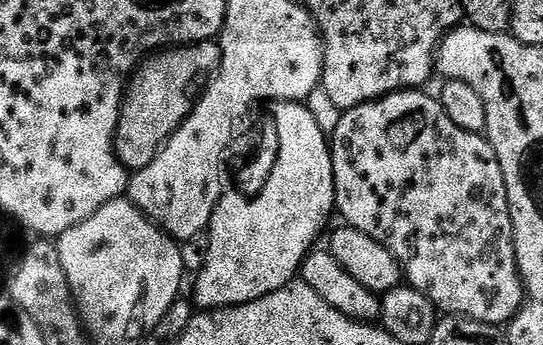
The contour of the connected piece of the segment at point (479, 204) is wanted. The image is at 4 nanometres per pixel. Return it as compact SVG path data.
M420 88L399 90L393 94L387 94L385 98L373 98L371 102L341 113L338 128L331 131L330 134L336 210L344 217L341 219L347 225L358 228L358 232L366 232L366 236L378 240L378 244L385 246L399 260L403 281L418 292L422 292L422 296L430 299L441 315L473 318L500 328L512 321L514 315L520 311L520 305L526 297L524 282L520 278L520 269L516 263L514 228L510 216L510 200L506 192L506 180L502 176L502 164L484 134L466 132L462 128L458 128L458 124L454 124L454 120L450 120L450 116L446 116L439 97L432 95L431 98L430 95L424 93L428 92Z

